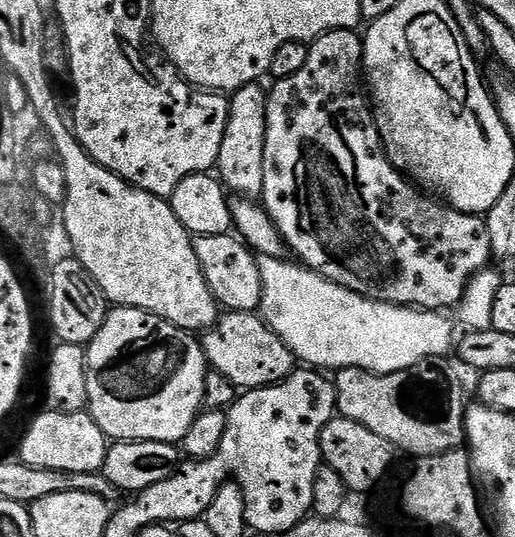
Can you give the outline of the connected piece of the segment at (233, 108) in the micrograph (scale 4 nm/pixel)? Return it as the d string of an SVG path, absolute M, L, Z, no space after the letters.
M251 82L249 86L235 91L228 103L226 136L222 136L222 148L218 152L215 169L225 191L236 196L260 196L264 193L268 90L262 87L260 82Z

